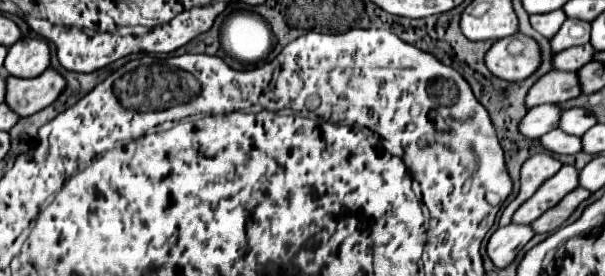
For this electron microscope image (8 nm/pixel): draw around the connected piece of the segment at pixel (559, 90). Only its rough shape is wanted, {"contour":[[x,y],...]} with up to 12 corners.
{"contour":[[547,72],[527,92],[525,106],[579,96],[575,72]]}

